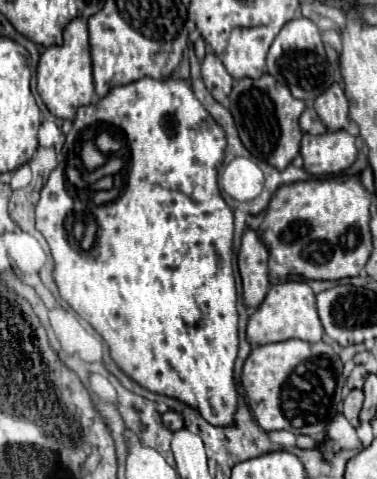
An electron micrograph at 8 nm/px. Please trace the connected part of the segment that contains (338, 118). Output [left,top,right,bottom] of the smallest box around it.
[314,84,348,132]

